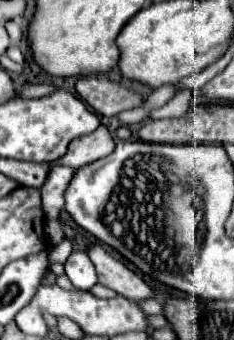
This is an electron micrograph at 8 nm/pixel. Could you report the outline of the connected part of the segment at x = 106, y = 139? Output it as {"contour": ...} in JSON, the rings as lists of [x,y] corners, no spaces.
{"contour":[[[100,126],[100,128],[96,128],[96,132],[92,132],[88,136],[80,136],[80,140],[74,140],[62,158],[50,162],[50,168],[60,164],[60,166],[70,166],[76,170],[84,164],[90,164],[98,158],[112,154],[114,148],[116,148],[116,144],[108,132],[108,128]]]}

